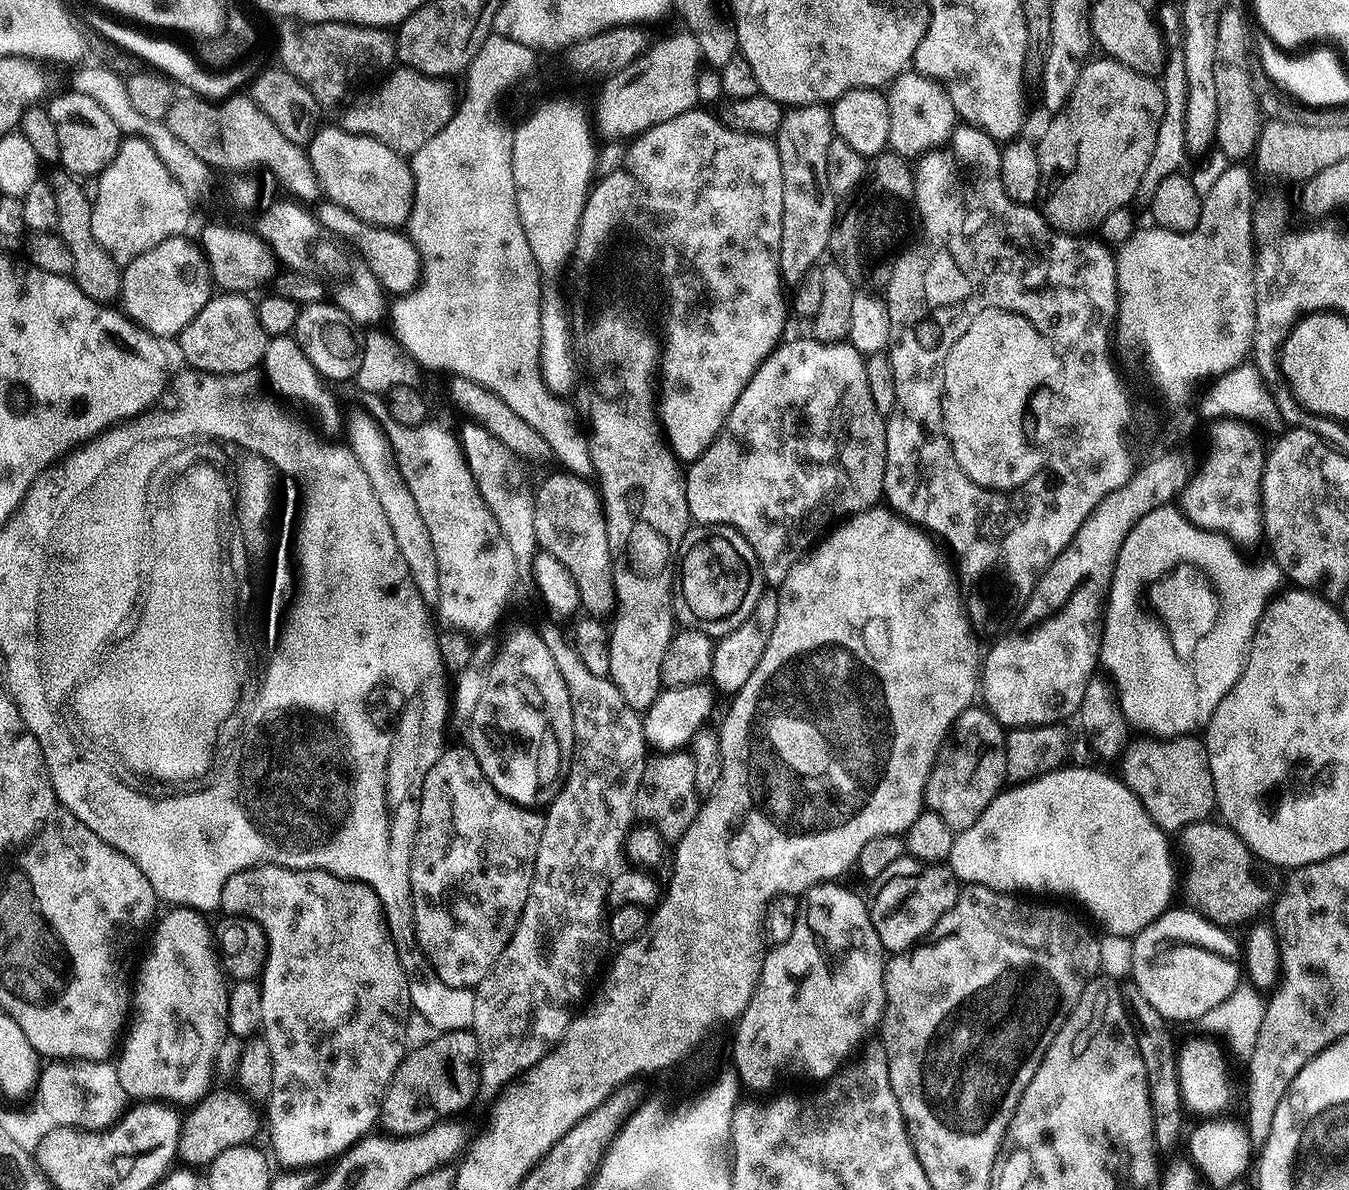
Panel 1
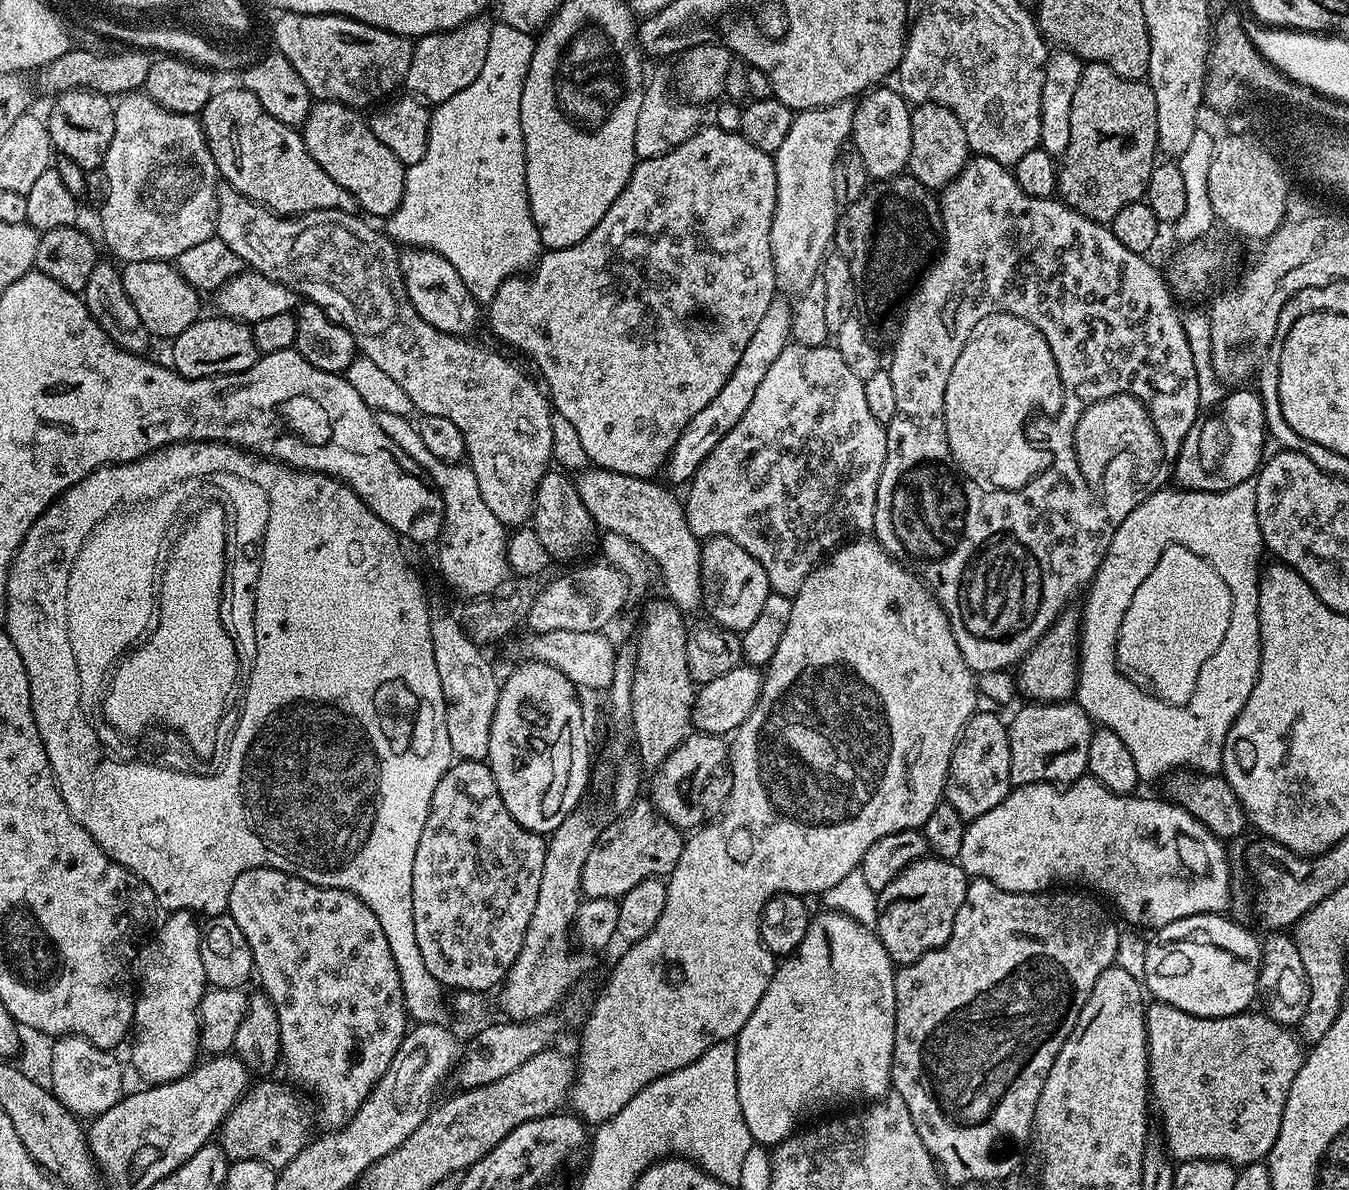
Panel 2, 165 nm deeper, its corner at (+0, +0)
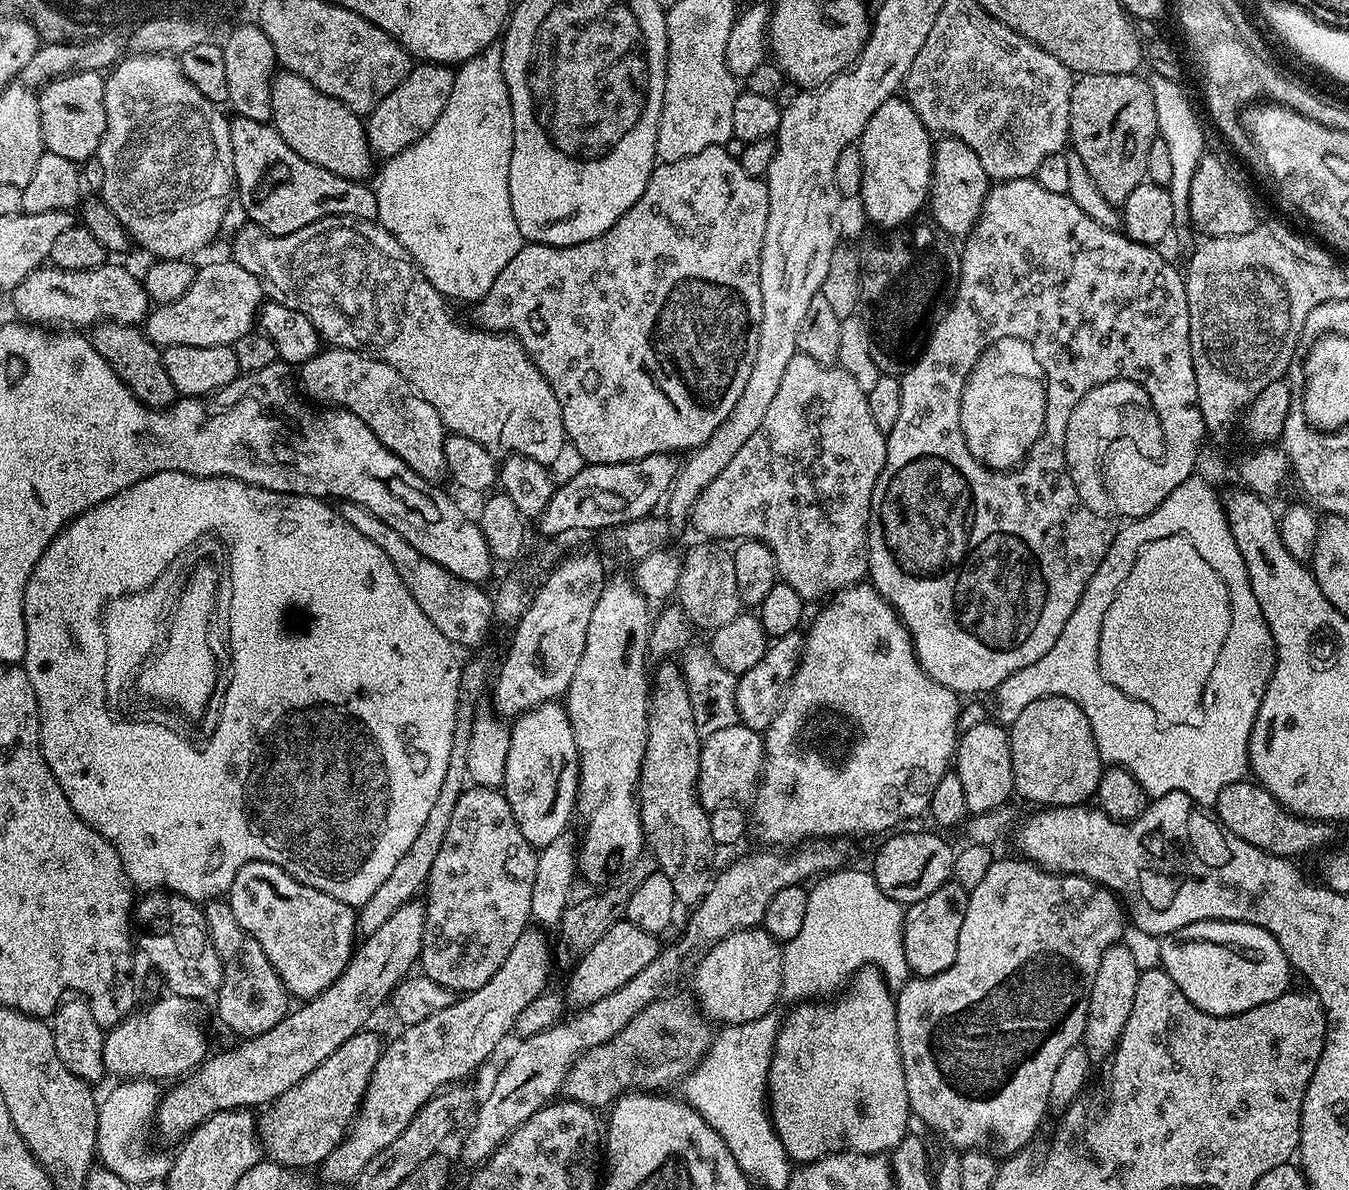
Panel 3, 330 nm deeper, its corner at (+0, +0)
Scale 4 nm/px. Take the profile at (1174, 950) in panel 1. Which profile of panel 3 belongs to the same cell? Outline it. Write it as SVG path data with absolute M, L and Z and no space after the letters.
M1203 920L1197 924L1187 924L1182 926L1182 930L1174 930L1170 935L1163 937L1160 944L1161 958L1159 967L1163 968L1166 974L1170 974L1170 978L1174 978L1174 982L1178 985L1178 990L1182 990L1182 994L1186 994L1186 998L1190 998L1190 1002L1194 1002L1194 1006L1198 1006L1198 1010L1202 1010L1206 1014L1237 1016L1246 1010L1254 1010L1254 1006L1262 1006L1266 1002L1278 998L1282 993L1289 991L1288 979L1294 976L1294 969L1289 964L1286 954L1282 954L1282 946L1278 946L1276 939L1266 930L1262 930L1253 924L1241 924L1239 920Z

